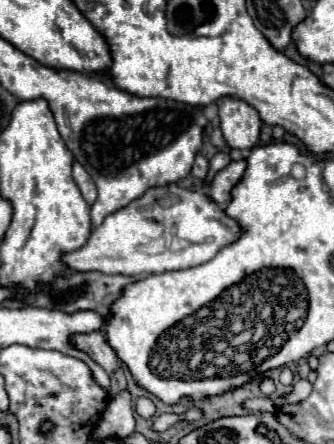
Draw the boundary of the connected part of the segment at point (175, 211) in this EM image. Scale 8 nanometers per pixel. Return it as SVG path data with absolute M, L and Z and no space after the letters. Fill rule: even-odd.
M170 184L164 188L152 188L142 198L110 214L102 222L102 226L92 230L88 242L82 248L64 254L62 262L74 272L100 270L104 274L124 274L138 278L166 270L184 270L190 266L204 264L212 260L222 246L234 242L238 234L240 234L238 224L232 218L228 218L214 202L208 202L208 196L204 192L186 190L176 184ZM166 224L178 224L178 238L190 240L190 244L186 248L180 248L178 252L170 252L170 248L164 248L158 254L142 252L140 246L150 244L160 236L166 236Z

